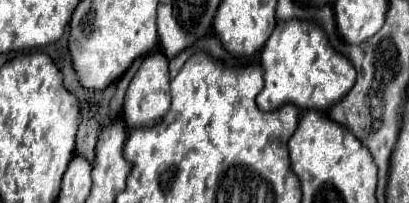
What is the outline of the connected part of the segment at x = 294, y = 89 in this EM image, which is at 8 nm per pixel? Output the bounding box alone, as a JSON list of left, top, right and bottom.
[257,20,355,112]

